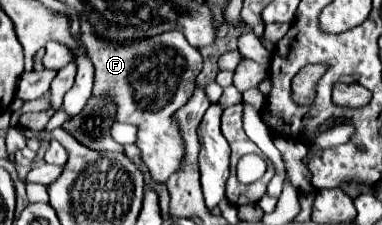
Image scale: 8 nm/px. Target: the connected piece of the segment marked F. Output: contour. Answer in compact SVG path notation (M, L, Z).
M81 21L81 39L89 51L89 57L95 65L95 89L93 95L111 95L115 97L115 103L119 105L117 109L117 121L121 123L133 123L139 125L139 137L137 137L137 147L141 149L141 157L145 161L145 165L149 167L151 175L155 181L165 183L167 177L171 173L175 173L181 165L183 159L183 139L179 137L179 129L173 121L175 111L187 103L187 99L193 95L195 91L195 77L199 75L201 67L203 67L203 59L201 53L187 45L187 39L181 33L175 31L167 31L159 37L151 37L151 39L143 39L143 41L135 41L135 43L109 43L109 41L99 41L99 37L95 37L91 31L91 27Z

